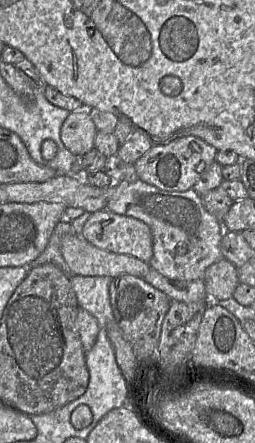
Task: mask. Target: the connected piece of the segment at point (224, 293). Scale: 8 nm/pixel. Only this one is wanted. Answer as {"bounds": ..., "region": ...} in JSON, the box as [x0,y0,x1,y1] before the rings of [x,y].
{"bounds":[203,258,239,301],"region":[[[223,258],[206,269],[203,281],[209,301],[227,300],[239,284],[238,268]]]}

